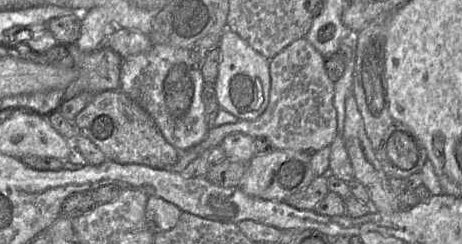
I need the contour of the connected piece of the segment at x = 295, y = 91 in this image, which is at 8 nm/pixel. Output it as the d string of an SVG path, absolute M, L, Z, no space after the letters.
M301 38L271 59L269 68L271 86L265 112L252 121L239 120L212 127L202 142L180 153L178 162L171 170L181 173L191 161L237 132L254 139L265 139L274 150L317 152L330 146L337 135L337 114L333 104L334 82L327 76L325 58L306 38Z

